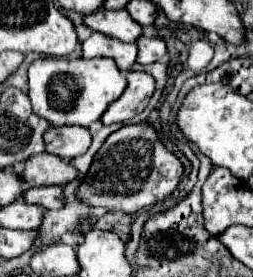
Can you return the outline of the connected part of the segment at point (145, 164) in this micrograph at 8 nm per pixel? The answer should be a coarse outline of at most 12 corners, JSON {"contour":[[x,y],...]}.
{"contour":[[154,126],[106,138],[76,194],[134,214],[168,198],[182,162]]}

